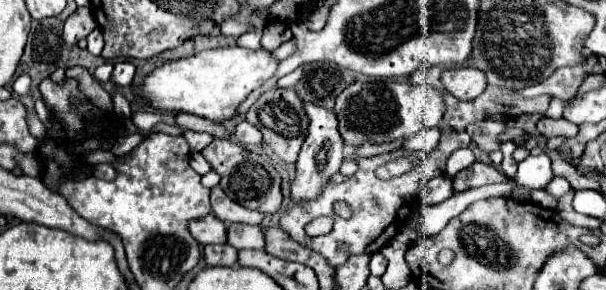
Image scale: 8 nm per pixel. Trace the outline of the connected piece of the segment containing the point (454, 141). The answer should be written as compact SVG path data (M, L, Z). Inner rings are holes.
M453 132L449 136L441 136L441 146L439 150L435 150L433 154L435 156L429 156L429 164L431 164L431 174L429 174L429 168L423 168L423 166L417 166L413 168L411 172L399 176L399 178L391 178L391 180L381 180L377 178L375 174L375 168L381 166L383 162L389 160L389 154L381 154L381 156L373 156L373 158L359 158L355 160L357 162L357 172L353 176L349 176L345 182L341 184L335 184L335 182L327 182L323 186L323 192L315 198L315 200L309 200L309 202L301 202L301 204L295 204L291 208L287 208L287 212L281 216L281 228L285 232L289 232L289 236L303 244L303 246L311 246L315 252L323 254L333 266L339 266L343 264L351 254L363 254L363 252L377 252L379 248L375 248L377 242L391 226L391 236L401 230L401 226L405 224L405 218L407 214L411 212L411 200L413 194L417 194L417 188L419 188L419 182L421 180L427 180L427 178L433 178L433 176L439 176L445 172L445 162L449 158L449 154L457 148L465 148L471 144L471 138L467 132ZM337 200L343 200L351 206L351 218L349 220L343 220L335 214L333 210L333 204ZM319 216L333 216L335 220L335 226L329 234L325 236L307 236L305 234L305 226L313 220L313 218L319 218Z

